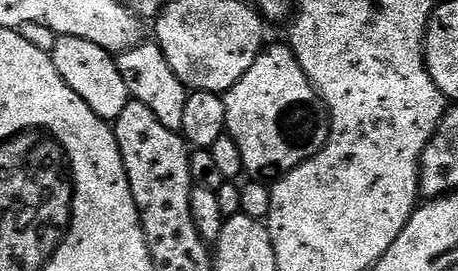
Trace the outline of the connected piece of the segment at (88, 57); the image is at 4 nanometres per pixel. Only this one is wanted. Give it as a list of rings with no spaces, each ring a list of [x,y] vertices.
[[[58,35],[51,59],[57,72],[61,72],[61,80],[65,80],[65,84],[69,84],[69,88],[77,92],[77,96],[81,96],[81,100],[85,100],[85,104],[89,104],[89,108],[93,108],[93,112],[97,112],[97,116],[104,122],[114,123],[115,118],[125,112],[128,102],[132,101],[112,51],[93,44],[93,40],[81,40],[81,36]]]

